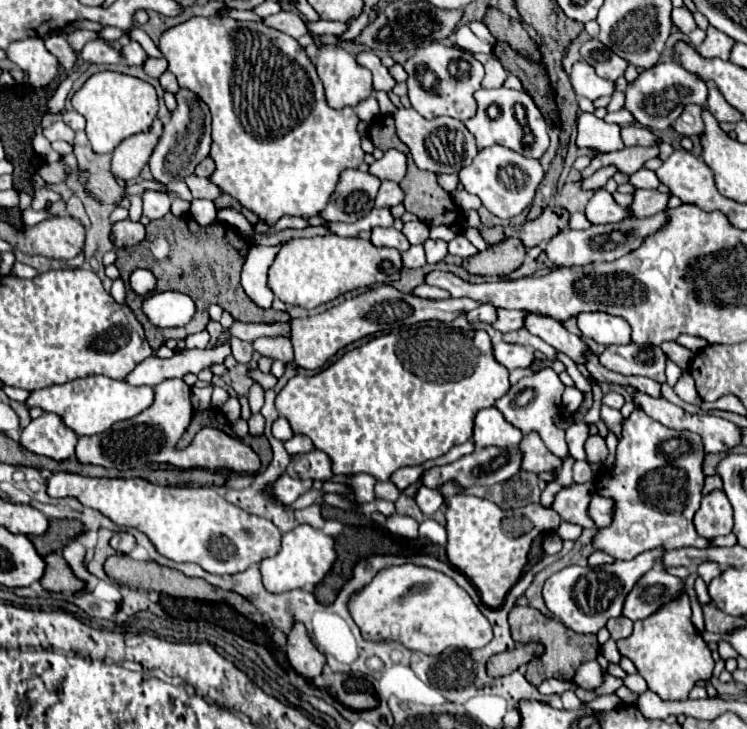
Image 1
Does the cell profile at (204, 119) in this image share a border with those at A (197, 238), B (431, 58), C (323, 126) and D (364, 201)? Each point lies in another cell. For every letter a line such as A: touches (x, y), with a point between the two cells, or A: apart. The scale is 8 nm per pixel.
A: apart
B: apart
C: touches (209, 111)
D: apart

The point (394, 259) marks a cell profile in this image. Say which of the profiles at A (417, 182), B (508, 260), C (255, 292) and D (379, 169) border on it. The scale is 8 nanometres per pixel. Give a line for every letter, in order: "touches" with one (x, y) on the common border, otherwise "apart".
A: apart
B: apart
C: touches (268, 271)
D: apart

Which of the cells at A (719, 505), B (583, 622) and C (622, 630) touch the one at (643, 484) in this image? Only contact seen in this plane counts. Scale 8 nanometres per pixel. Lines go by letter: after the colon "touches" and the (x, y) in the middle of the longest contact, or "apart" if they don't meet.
A: touches (693, 522)
B: touches (640, 553)
C: apart

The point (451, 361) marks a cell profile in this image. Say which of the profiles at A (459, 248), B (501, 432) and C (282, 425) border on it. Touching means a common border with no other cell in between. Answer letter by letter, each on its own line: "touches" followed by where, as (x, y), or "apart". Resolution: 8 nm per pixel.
A: apart
B: touches (475, 418)
C: touches (288, 422)

